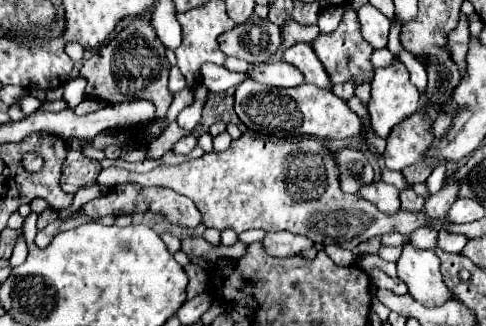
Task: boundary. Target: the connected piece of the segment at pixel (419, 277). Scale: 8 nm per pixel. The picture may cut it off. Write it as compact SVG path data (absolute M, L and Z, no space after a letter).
M403 242L403 252L401 252L401 258L397 260L397 276L409 286L409 294L425 306L441 306L451 298L451 292L441 278L439 258L433 250L419 250L409 242Z

